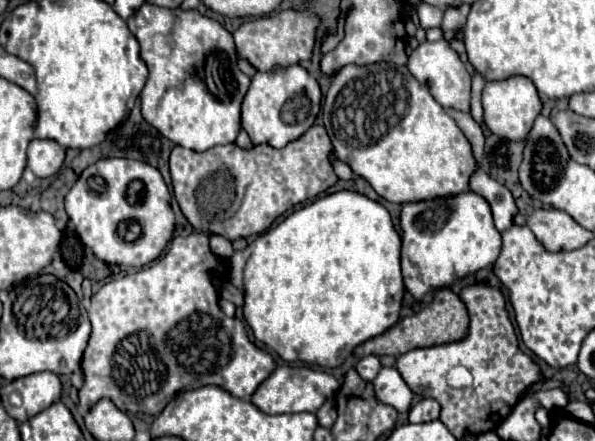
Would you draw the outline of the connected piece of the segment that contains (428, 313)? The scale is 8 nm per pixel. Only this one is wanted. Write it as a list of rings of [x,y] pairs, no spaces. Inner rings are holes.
[[[439,289],[427,307],[423,307],[419,313],[413,313],[413,315],[401,319],[397,325],[393,325],[385,333],[357,345],[353,355],[357,359],[361,359],[365,355],[395,355],[397,357],[397,353],[403,355],[417,347],[431,347],[431,345],[459,341],[467,335],[467,327],[469,327],[469,315],[467,315],[463,301],[451,289]]]

